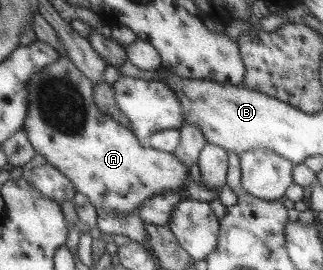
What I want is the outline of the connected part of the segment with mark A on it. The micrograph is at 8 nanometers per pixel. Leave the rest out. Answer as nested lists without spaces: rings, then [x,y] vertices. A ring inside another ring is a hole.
[[[63,56],[27,79],[27,114],[23,128],[36,152],[61,171],[73,183],[75,191],[86,195],[96,209],[106,208],[116,215],[130,213],[138,209],[145,199],[169,191],[176,192],[181,199],[185,199],[185,185],[190,176],[187,167],[174,153],[158,151],[151,145],[144,147],[132,129],[100,111],[93,98],[93,89],[94,83]]]

